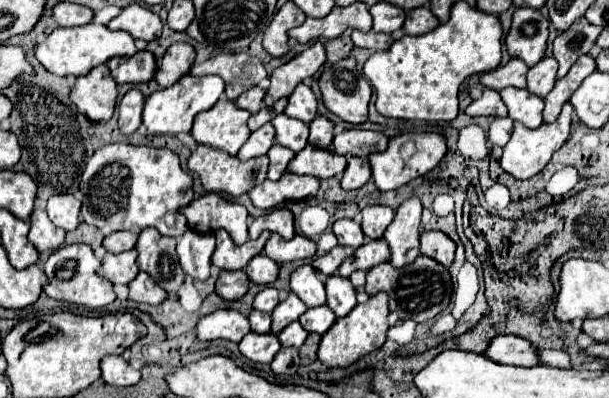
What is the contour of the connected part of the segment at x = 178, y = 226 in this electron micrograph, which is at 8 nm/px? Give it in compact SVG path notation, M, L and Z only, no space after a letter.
M126 143L100 147L92 155L82 173L80 193L84 221L106 233L154 227L162 235L176 239L188 229L178 209L188 205L194 197L192 177L180 167L180 159L174 151L168 147L134 147Z

